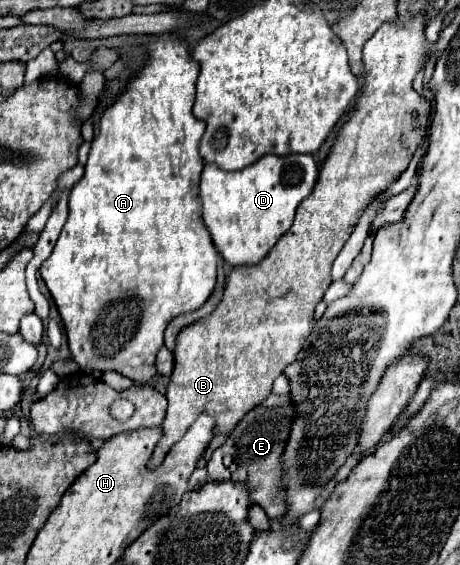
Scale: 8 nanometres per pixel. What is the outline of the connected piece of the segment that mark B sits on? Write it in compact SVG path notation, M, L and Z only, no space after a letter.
M417 16L405 26L401 22L383 24L363 48L365 76L363 90L355 100L355 108L349 120L339 128L335 146L327 160L319 168L319 180L311 196L297 208L295 222L285 232L271 252L255 266L237 266L227 278L225 294L219 306L205 320L185 326L175 342L175 366L167 384L165 398L169 402L167 416L163 422L163 438L153 452L153 468L161 466L165 454L175 442L183 438L187 428L199 414L215 418L215 434L231 434L231 430L243 420L243 416L261 404L273 388L277 376L295 362L307 336L313 332L313 312L325 290L331 286L331 264L349 240L355 224L359 222L365 208L373 198L391 186L401 172L409 166L413 152L419 148L431 102L423 100L411 86L419 64L425 60L425 18Z

